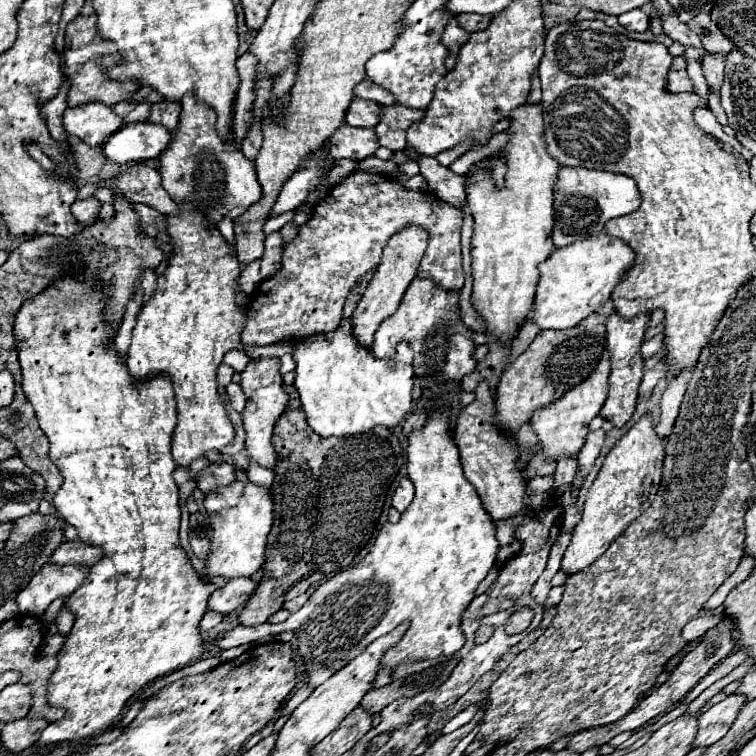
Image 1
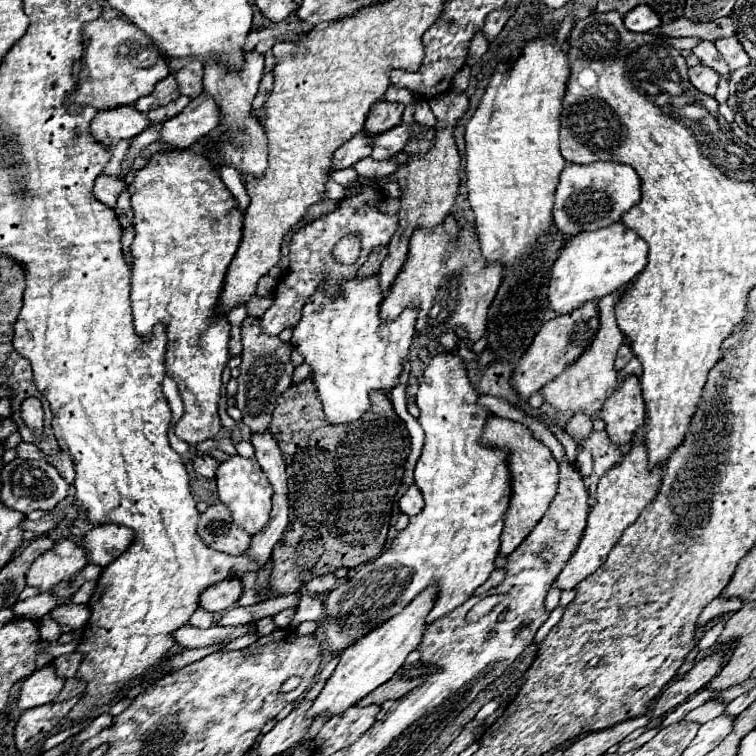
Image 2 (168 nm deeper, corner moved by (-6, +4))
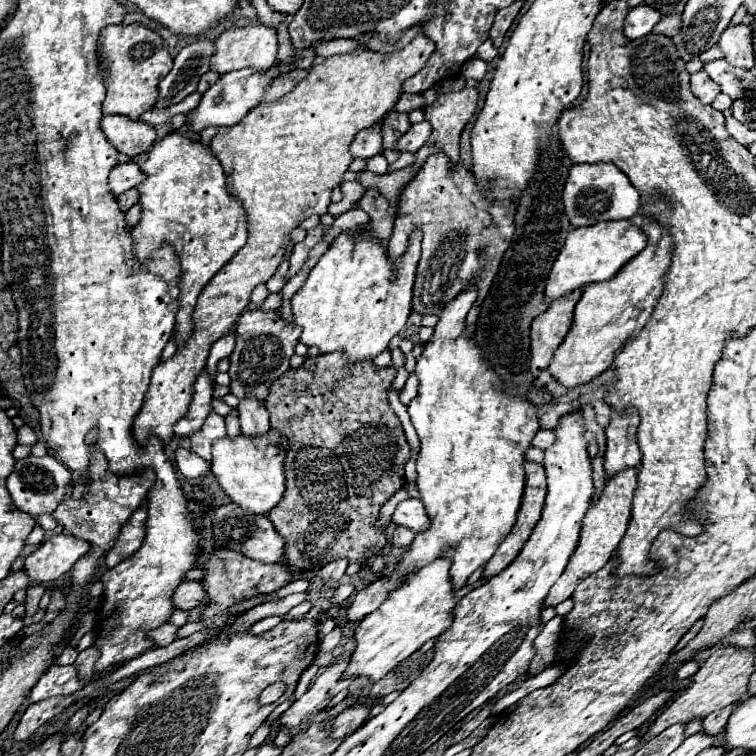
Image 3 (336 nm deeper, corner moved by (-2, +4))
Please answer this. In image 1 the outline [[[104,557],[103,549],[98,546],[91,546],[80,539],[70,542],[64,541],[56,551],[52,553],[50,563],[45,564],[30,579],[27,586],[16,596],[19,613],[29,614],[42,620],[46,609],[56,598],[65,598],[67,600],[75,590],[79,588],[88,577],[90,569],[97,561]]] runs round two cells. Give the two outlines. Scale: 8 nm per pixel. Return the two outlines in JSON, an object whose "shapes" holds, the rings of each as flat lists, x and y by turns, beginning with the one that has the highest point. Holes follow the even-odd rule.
{"shapes":[[[80,539,70,542,64,541,56,551,52,553,50,563,54,564,79,564,91,568,97,561,104,557,103,549,91,546]],[[45,564,16,596,19,613,42,620,51,602,56,598,67,600,86,580,90,569,79,564]]]}

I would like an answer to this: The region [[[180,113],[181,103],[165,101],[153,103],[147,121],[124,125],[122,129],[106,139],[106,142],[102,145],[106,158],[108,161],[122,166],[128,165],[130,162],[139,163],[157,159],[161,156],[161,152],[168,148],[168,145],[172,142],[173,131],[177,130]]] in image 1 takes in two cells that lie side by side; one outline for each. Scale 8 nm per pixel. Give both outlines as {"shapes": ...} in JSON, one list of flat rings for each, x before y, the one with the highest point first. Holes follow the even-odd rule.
{"shapes":[[[161,101,153,103,147,122,164,125,168,130,176,131,181,113,181,103]],[[144,122,127,124,102,145,108,161,128,165,157,159,172,142,173,131,164,125]]]}

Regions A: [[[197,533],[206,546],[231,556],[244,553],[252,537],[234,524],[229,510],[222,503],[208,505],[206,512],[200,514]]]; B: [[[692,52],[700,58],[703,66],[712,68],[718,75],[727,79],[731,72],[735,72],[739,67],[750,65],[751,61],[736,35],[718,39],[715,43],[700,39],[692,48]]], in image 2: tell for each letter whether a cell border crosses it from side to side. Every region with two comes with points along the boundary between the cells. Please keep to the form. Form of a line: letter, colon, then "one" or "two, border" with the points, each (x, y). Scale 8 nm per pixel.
A: one
B: two, border (715, 43), (715, 48), (730, 72)

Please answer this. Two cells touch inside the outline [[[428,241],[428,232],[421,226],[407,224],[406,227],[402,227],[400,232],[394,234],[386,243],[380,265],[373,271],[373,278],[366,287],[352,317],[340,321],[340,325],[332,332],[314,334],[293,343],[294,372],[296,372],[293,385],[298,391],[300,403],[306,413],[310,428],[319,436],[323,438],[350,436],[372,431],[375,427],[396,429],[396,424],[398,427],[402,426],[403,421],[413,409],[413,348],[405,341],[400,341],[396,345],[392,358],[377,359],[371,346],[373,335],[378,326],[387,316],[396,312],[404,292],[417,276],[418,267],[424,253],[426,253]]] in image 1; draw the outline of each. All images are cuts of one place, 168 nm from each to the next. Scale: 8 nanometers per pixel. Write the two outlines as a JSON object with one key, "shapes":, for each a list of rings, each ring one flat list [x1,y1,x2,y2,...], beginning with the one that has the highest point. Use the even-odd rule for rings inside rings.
{"shapes":[[[407,224,386,243,380,265,373,271,373,278,371,278,351,317,352,333,363,346,372,346,373,335,376,333,378,326,387,316,396,312,396,309,400,306,404,292,406,292,414,277,417,276,418,267,424,253,426,253,428,241,428,232,424,228,415,224]],[[347,318,340,321,340,325,332,332,314,334,293,343,296,372,293,385,298,391,310,428,323,438,362,434,375,427,396,429,396,424,402,426,413,409,413,348,405,341,400,341,392,358,377,359,371,347,358,342,352,330,352,320]]]}

